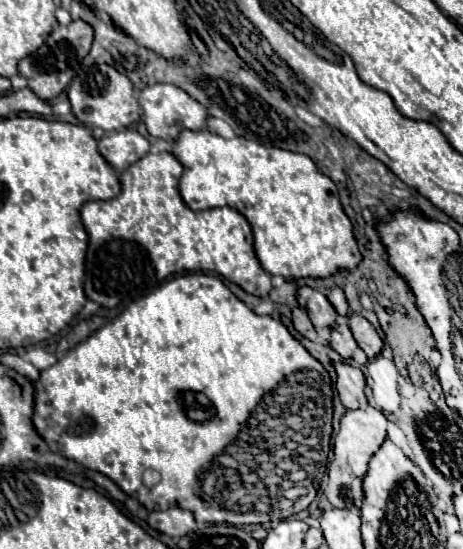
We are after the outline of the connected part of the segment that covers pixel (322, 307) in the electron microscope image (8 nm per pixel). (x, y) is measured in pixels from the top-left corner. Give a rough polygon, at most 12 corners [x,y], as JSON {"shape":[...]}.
{"shape":[[310,286],[296,290],[296,300],[314,326],[336,326],[336,310]]}

